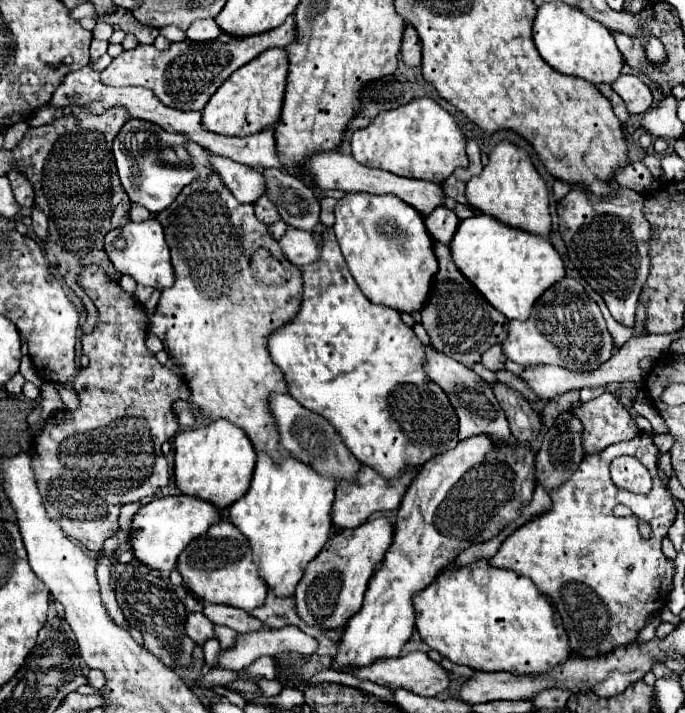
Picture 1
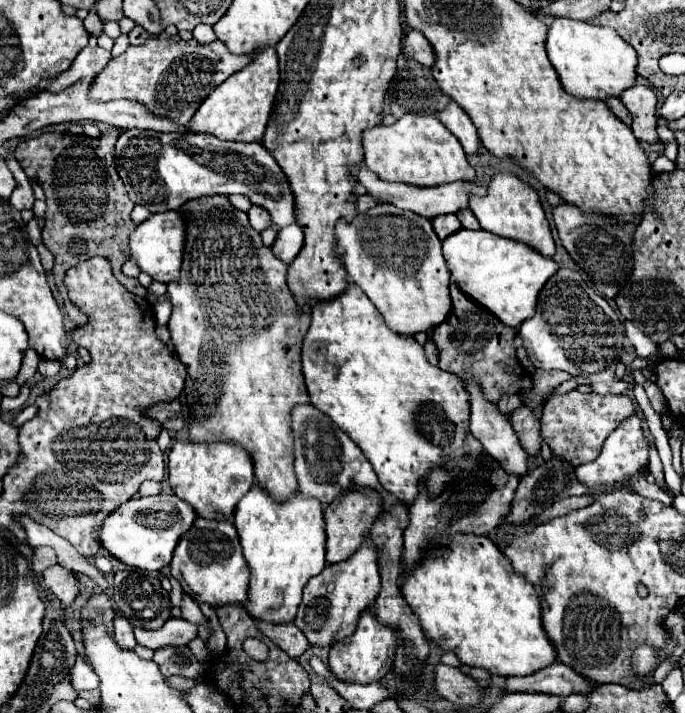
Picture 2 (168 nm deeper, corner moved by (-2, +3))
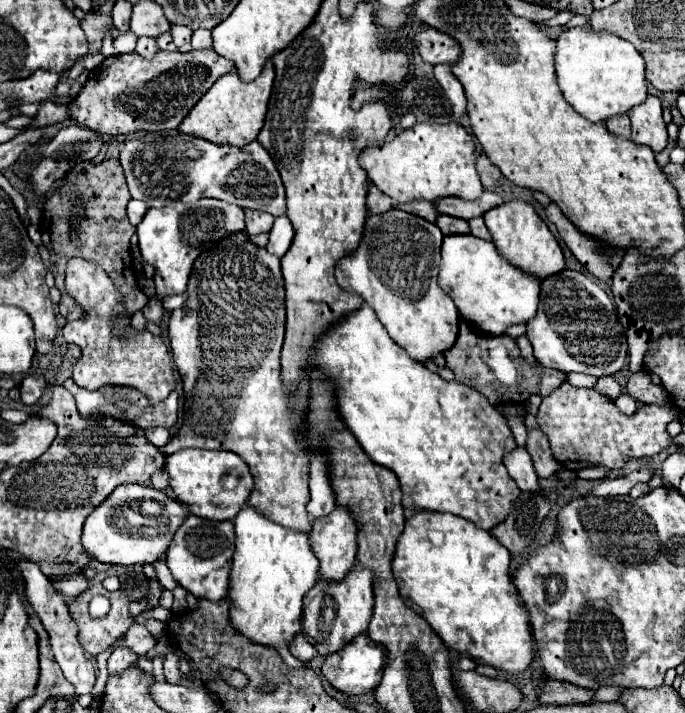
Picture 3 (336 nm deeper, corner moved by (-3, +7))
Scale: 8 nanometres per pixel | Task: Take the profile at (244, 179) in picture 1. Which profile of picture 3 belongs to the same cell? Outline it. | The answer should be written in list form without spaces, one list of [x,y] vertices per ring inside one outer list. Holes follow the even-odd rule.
[[[202,198],[194,204],[172,202],[166,208],[148,208],[142,222],[136,226],[140,238],[140,250],[148,264],[156,268],[156,288],[158,298],[170,294],[182,294],[186,290],[194,260],[200,256],[198,248],[206,242],[220,242],[232,234],[244,232],[244,210],[236,204],[222,200]]]

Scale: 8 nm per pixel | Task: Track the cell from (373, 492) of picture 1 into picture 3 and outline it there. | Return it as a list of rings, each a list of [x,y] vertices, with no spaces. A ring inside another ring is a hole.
[[[338,506],[332,514],[324,516],[324,520],[314,520],[312,532],[310,532],[308,540],[310,540],[312,552],[314,552],[316,558],[320,560],[318,576],[320,576],[322,580],[340,582],[340,580],[344,580],[346,572],[356,566],[356,552],[358,552],[356,534],[358,534],[356,520],[354,520],[354,516],[352,516],[346,508],[340,508],[340,506]]]

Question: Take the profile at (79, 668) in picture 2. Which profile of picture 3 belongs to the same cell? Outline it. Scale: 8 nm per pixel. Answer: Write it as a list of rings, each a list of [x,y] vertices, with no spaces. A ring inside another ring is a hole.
[[[22,558],[22,560],[18,560],[16,568],[20,570],[20,574],[22,574],[24,582],[26,582],[26,600],[30,602],[30,606],[36,612],[36,616],[42,620],[42,624],[46,628],[46,632],[50,636],[50,646],[52,646],[54,658],[56,658],[58,666],[62,668],[66,680],[74,684],[78,696],[80,694],[90,694],[90,690],[92,690],[92,686],[96,682],[96,668],[88,660],[88,656],[86,656],[86,652],[84,652],[84,648],[82,648],[82,644],[78,640],[78,626],[76,626],[74,618],[68,612],[68,606],[64,602],[64,596],[54,590],[52,582],[40,572],[38,564],[34,564],[32,560]]]

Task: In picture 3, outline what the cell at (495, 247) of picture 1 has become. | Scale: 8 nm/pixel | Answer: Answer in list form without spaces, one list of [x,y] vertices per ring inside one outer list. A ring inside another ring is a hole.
[[[472,234],[444,236],[438,284],[454,300],[460,318],[488,336],[500,336],[508,326],[526,324],[538,308],[540,282],[508,264],[492,242],[474,238]]]

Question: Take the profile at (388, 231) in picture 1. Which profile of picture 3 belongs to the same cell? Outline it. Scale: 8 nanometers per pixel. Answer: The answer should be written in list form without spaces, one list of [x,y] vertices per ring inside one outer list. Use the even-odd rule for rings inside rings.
[[[404,210],[370,214],[360,248],[336,266],[340,288],[364,298],[388,330],[388,336],[420,364],[450,350],[458,336],[458,308],[436,282],[442,238],[436,224]]]

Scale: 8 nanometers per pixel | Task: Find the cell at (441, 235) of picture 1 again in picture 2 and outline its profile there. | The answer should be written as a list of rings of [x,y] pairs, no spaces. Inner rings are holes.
[[[441,214],[441,216],[433,218],[433,228],[435,228],[439,240],[445,240],[449,234],[453,234],[461,228],[461,222],[455,214]]]

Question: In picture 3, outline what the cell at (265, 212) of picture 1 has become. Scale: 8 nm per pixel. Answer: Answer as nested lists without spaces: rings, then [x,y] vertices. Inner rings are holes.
[[[246,210],[246,232],[248,232],[248,234],[270,232],[272,224],[274,224],[274,218],[268,216],[266,212],[260,212],[260,210]]]

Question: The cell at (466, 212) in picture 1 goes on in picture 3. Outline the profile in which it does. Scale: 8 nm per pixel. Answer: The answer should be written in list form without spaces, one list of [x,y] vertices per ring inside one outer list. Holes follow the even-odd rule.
[[[484,218],[468,220],[468,224],[470,224],[470,230],[472,230],[472,236],[482,238],[482,240],[492,240],[492,238],[490,238],[490,232],[488,232],[488,228],[486,228],[486,224],[484,224]]]

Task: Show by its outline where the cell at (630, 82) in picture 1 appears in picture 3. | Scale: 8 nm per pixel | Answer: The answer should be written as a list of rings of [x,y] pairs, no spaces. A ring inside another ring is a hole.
[[[648,96],[644,104],[628,112],[632,120],[632,142],[662,152],[668,144],[666,122],[662,120],[662,102],[656,96]]]

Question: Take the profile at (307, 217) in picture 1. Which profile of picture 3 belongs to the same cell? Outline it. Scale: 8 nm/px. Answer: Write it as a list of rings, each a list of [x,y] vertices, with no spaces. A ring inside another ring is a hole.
[[[150,132],[122,142],[120,162],[124,166],[132,198],[154,208],[168,206],[176,200],[196,202],[200,198],[218,198],[244,210],[262,210],[272,216],[286,214],[286,196],[280,174],[270,154],[256,140],[248,146],[236,148],[218,146],[186,134],[164,136]]]

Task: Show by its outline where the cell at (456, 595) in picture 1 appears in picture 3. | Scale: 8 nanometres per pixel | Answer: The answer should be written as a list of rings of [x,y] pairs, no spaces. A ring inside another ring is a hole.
[[[416,512],[406,518],[406,528],[396,544],[392,574],[404,604],[416,610],[448,648],[472,658],[476,664],[488,664],[506,672],[522,672],[530,666],[532,634],[528,626],[528,610],[510,578],[510,552],[486,530],[480,530],[470,520],[454,514]]]

